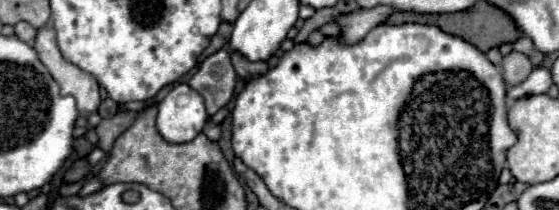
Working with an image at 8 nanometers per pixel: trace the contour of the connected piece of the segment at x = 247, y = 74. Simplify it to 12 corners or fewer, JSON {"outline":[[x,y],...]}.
{"outline":[[231,52],[235,72],[243,78],[263,74],[267,62],[251,62]]}

